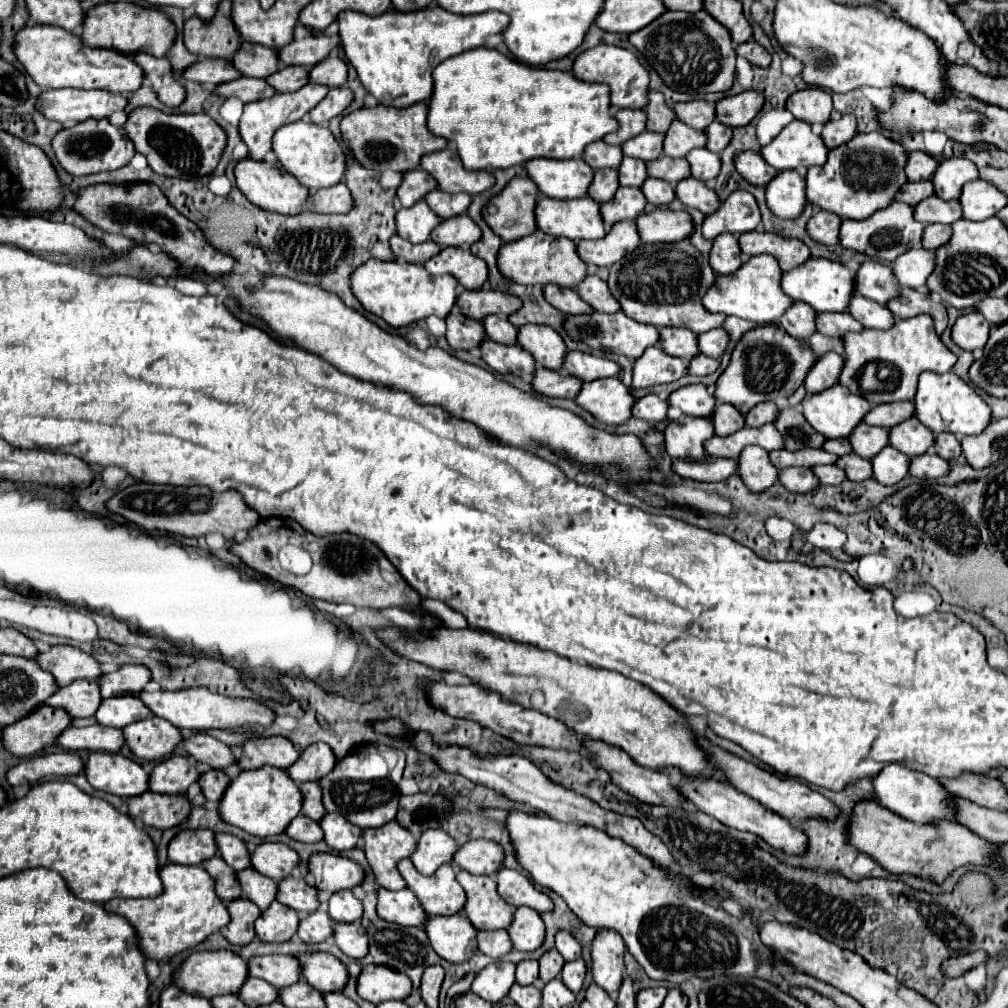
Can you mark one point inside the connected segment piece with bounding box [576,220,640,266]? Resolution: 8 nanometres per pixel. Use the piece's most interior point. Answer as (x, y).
(623, 238)

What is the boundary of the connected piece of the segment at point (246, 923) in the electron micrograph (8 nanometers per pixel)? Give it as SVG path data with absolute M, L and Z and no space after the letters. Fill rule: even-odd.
M236 898L230 904L226 904L230 922L220 930L220 934L230 942L230 944L248 944L256 932L254 932L254 920L260 916L260 908L254 906L246 898Z

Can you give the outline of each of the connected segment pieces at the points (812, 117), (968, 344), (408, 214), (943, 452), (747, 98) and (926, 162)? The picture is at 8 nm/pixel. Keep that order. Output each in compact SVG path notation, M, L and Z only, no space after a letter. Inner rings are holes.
M804 88L788 98L786 108L794 118L808 124L826 124L832 112L832 96L822 88Z
M966 312L958 316L958 320L952 326L952 342L960 346L962 350L976 350L982 348L988 340L990 322L984 322L984 316L980 312Z
M416 202L416 206L398 210L396 232L404 240L412 244L420 244L430 238L430 232L438 222L440 218L426 206L426 202Z
M938 434L936 436L936 446L934 446L934 452L944 458L944 460L952 460L952 458L958 458L962 454L962 448L960 448L960 440L954 436L954 434Z
M756 90L724 96L716 102L716 120L726 126L746 126L762 108L764 96Z
M910 152L908 154L908 166L906 166L908 182L930 180L936 166L938 166L938 160L932 158L930 154L926 154L926 152Z

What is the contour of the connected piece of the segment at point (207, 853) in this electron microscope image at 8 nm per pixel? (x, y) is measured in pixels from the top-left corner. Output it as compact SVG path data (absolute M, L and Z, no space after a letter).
M182 830L168 844L172 864L200 864L212 856L216 856L212 830Z

